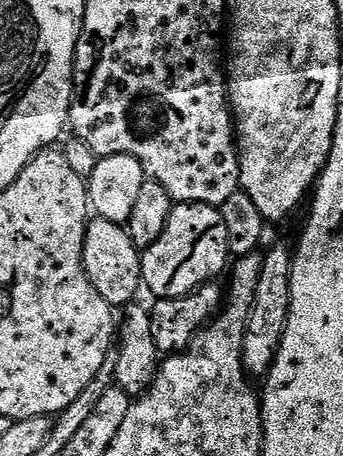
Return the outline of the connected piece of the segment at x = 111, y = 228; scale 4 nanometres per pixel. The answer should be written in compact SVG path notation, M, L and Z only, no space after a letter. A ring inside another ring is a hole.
M96 217L88 221L87 236L83 241L83 267L97 292L112 308L126 308L136 301L141 291L141 250L135 246L134 240L118 222L110 222L104 218Z

